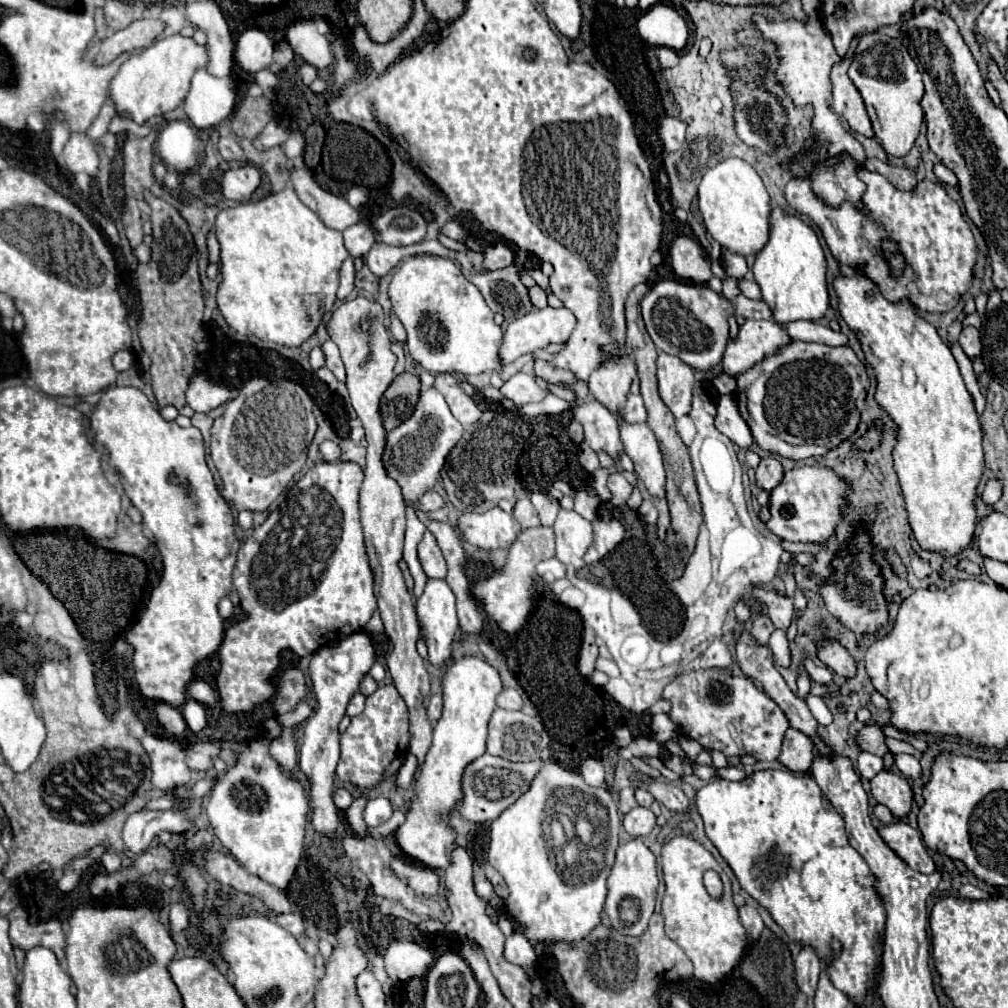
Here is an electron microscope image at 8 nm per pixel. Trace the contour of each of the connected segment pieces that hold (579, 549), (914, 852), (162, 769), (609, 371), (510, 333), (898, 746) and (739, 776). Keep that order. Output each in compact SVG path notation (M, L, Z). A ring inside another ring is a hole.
M560 509L554 523L556 533L556 557L562 563L570 563L574 557L584 557L588 547L594 543L592 523L576 511Z
M900 821L900 823L886 825L878 831L882 833L882 839L888 843L888 847L892 847L912 869L920 873L936 871L936 863L928 855L926 845L922 841L922 833L918 829Z
M144 733L142 747L152 761L152 781L154 787L170 791L176 785L186 785L190 781L190 769L184 761L184 749L178 741L160 739L152 733Z
M622 355L598 367L588 379L588 389L590 395L608 411L622 413L634 377L636 377L634 359L630 355Z
M568 307L534 309L534 311L526 313L524 317L516 319L516 321L512 321L508 325L508 331L504 333L504 343L502 343L502 349L500 349L502 363L512 363L520 355L532 353L532 351L542 349L542 347L546 347L550 343L566 343L574 329L576 329L576 317L574 317L574 313Z
M886 737L886 744L888 749L894 754L901 754L901 753L907 753L914 755L917 759L920 759L922 756L922 753L918 750L916 750L912 745L910 745L907 742L900 741L891 737Z
M730 765L730 767L724 767L724 769L718 769L718 775L720 775L722 779L730 779L730 781L742 781L742 779L746 777L746 771L744 771L744 769L740 769L740 767Z

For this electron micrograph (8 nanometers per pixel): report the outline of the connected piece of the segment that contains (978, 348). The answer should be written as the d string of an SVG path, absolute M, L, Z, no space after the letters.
M974 327L962 329L958 343L960 343L960 347L964 349L964 353L966 353L970 359L980 357L980 353L982 353L982 343L980 343L980 335L978 335L978 331L976 331Z

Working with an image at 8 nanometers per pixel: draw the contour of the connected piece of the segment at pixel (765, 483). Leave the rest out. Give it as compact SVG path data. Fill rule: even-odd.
M766 457L766 459L760 461L760 465L756 469L756 485L770 493L774 487L780 485L782 475L784 475L784 471L782 471L780 461L772 459L772 457Z

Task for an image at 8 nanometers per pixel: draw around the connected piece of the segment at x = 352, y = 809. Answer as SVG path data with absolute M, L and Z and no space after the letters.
M362 795L362 797L358 797L358 799L346 809L346 819L348 819L350 827L354 829L354 833L360 835L360 837L368 837L368 829L370 829L370 827L366 825L366 821L362 819L362 811L364 811L366 801L368 801L368 797Z

